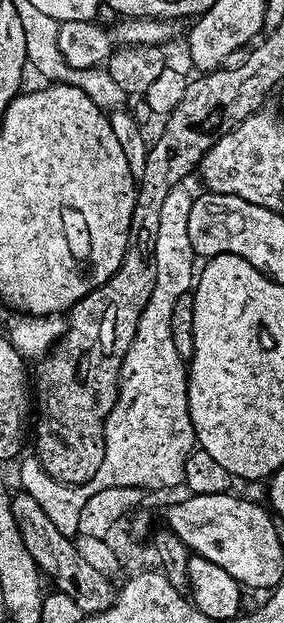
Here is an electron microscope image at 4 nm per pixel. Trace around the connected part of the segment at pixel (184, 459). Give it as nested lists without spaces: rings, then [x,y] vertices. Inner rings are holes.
[[[186,186],[173,188],[164,198],[164,206],[160,210],[160,226],[163,228],[162,235],[156,242],[156,266],[158,277],[156,286],[152,290],[152,298],[144,310],[144,314],[138,323],[138,329],[134,335],[132,346],[126,352],[122,363],[122,379],[118,382],[118,400],[112,406],[112,410],[106,419],[104,426],[104,462],[100,462],[100,470],[86,484],[67,486],[58,483],[42,469],[42,464],[37,458],[26,460],[18,468],[18,480],[21,491],[32,494],[36,502],[40,502],[40,510],[48,514],[48,519],[60,530],[60,534],[74,538],[79,535],[78,511],[92,498],[92,494],[100,494],[100,490],[108,490],[116,486],[128,486],[129,488],[174,488],[184,481],[184,466],[188,462],[190,453],[195,451],[196,441],[194,438],[194,427],[190,417],[188,406],[188,390],[186,381],[188,379],[188,364],[180,358],[176,346],[172,342],[172,306],[176,306],[176,298],[180,294],[191,291],[195,287],[195,277],[190,276],[190,260],[192,253],[190,244],[185,240],[183,233],[170,232],[170,228],[184,230],[188,226],[188,213],[192,211],[194,196],[186,189]]]

